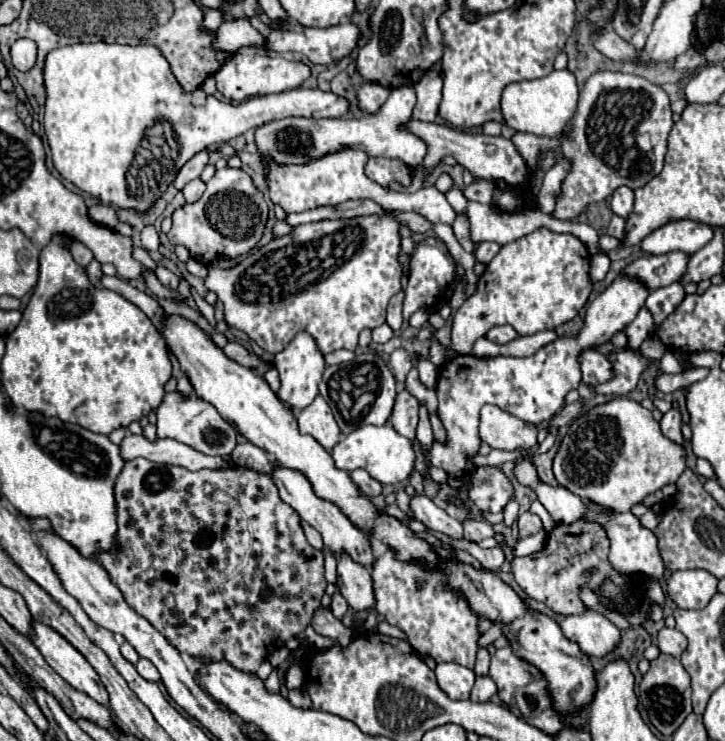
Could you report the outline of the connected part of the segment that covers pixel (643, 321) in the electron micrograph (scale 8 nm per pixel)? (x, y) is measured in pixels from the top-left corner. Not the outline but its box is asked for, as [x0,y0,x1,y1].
[623,307,653,349]

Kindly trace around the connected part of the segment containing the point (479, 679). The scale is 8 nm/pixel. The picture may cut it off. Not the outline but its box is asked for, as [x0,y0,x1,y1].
[471,675,497,701]

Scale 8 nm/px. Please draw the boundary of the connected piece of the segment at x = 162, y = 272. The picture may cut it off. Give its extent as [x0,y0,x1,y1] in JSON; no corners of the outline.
[155,267,179,289]

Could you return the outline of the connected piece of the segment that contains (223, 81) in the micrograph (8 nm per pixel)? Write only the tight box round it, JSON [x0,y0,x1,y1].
[215,51,311,101]

